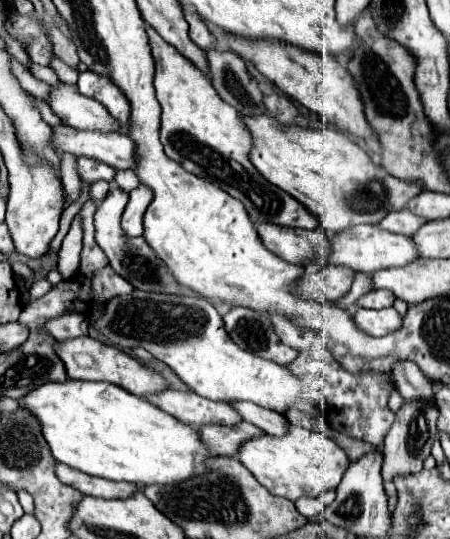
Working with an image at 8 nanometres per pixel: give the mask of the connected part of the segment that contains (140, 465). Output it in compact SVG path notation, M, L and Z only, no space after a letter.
M66 379L62 383L48 381L24 395L20 399L20 407L38 419L54 459L88 475L110 481L128 481L146 487L152 483L178 483L206 469L204 461L208 459L208 453L194 427L176 421L168 413L162 413L158 407L118 385L76 379Z

